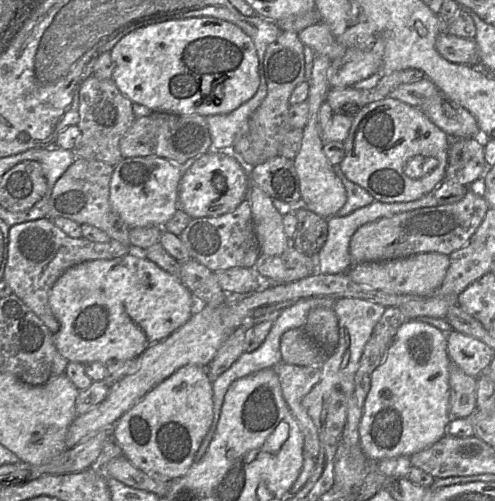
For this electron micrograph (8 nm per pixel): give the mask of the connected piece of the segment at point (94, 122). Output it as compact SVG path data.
M90 75L79 88L78 114L80 134L73 148L76 157L115 166L123 158L119 148L120 140L135 119L132 101L118 90L111 79L102 80Z

